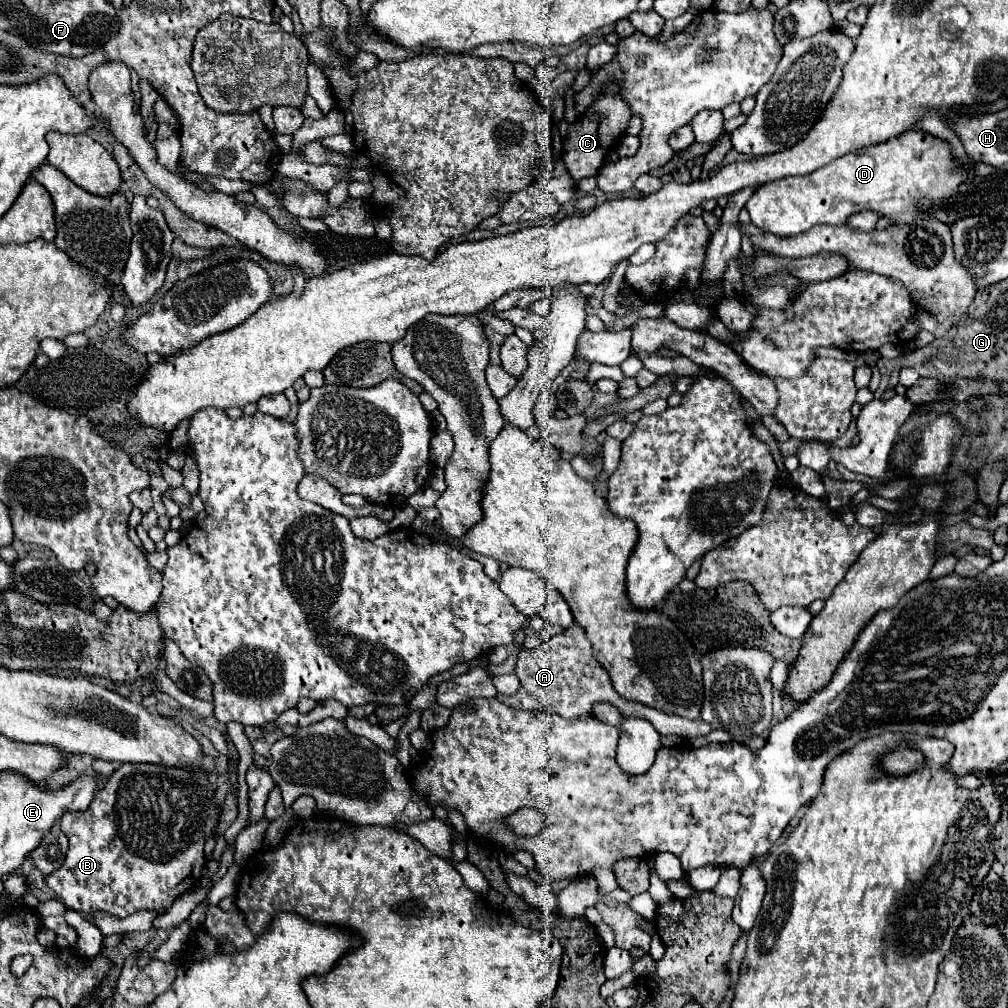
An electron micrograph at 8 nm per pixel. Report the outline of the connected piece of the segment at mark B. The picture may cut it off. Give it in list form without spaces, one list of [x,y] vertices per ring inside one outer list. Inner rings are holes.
[[[121,764],[95,792],[87,810],[61,816],[59,826],[69,838],[69,850],[61,868],[45,878],[47,886],[67,908],[83,914],[105,910],[117,918],[127,918],[137,910],[167,910],[177,896],[189,886],[195,888],[201,880],[203,844],[205,838],[213,836],[221,816],[221,806],[213,804],[213,794],[215,786],[205,772],[159,768],[155,764]]]

